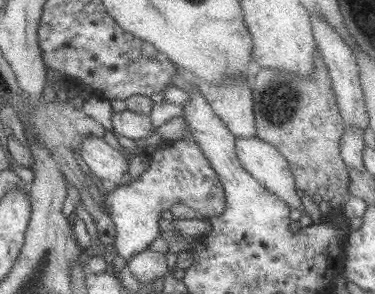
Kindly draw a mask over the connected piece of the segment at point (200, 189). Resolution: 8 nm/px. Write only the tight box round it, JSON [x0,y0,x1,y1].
[105,139,227,262]

